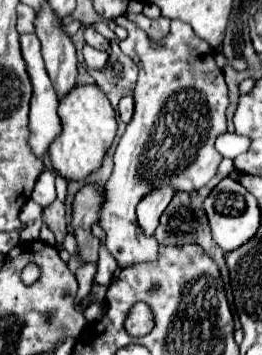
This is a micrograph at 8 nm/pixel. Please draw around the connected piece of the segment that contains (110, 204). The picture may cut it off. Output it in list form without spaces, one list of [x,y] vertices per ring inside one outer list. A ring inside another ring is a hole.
[[[119,17],[117,23],[125,27],[129,33],[125,41],[119,41],[119,47],[125,55],[137,61],[139,79],[137,79],[137,87],[133,95],[135,113],[123,137],[119,139],[119,145],[115,151],[115,169],[113,169],[111,179],[105,183],[105,203],[103,203],[99,225],[107,233],[109,253],[117,259],[121,267],[127,267],[127,265],[135,265],[143,261],[155,261],[157,257],[159,243],[155,241],[155,237],[147,237],[145,233],[135,231],[137,219],[133,219],[133,215],[143,195],[147,195],[153,187],[159,187],[159,185],[173,185],[177,191],[195,191],[207,185],[207,181],[217,173],[217,167],[223,157],[217,153],[213,143],[217,135],[227,129],[225,111],[229,105],[229,91],[223,79],[223,71],[217,67],[213,59],[213,49],[193,33],[191,25],[179,19],[173,19],[171,33],[159,45],[153,45],[147,33],[143,33],[143,29],[139,29],[127,17]]]

